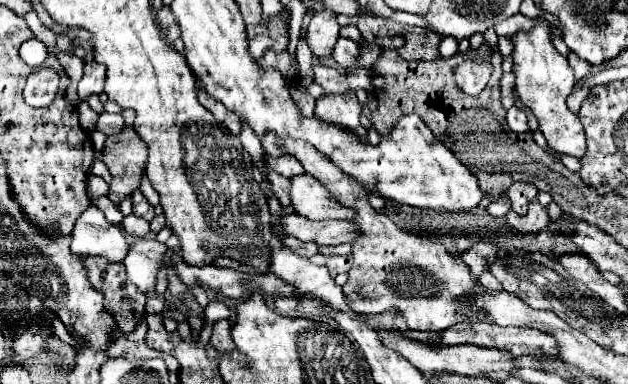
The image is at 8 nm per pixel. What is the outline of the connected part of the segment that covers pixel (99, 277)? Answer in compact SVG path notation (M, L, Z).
M85 257L85 269L89 269L91 285L105 293L105 303L117 313L123 331L121 335L129 333L139 317L143 317L147 297L133 289L123 265L113 265L103 257Z

